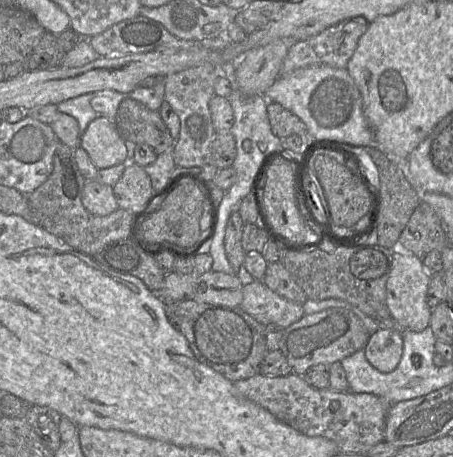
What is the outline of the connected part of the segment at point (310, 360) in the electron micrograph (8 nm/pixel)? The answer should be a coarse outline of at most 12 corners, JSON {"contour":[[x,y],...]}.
{"contour":[[331,307],[284,328],[292,373],[343,360],[369,334],[351,310]]}

